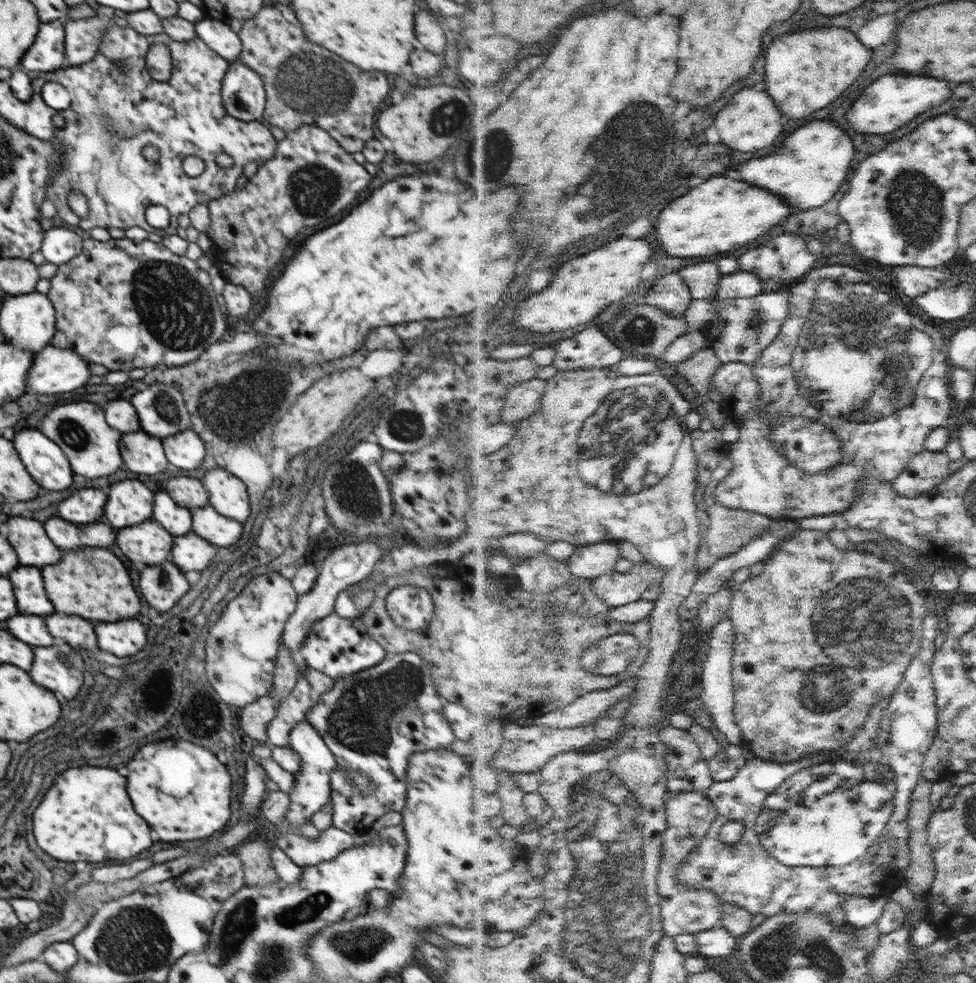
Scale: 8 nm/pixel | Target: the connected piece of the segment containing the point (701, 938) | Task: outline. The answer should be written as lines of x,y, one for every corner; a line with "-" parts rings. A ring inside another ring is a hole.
718,926
697,935
701,956
730,956
738,949
741,938
732,934
725,926

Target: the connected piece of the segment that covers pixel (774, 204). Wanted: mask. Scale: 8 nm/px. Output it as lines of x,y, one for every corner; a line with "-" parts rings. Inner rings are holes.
716,176
706,184
694,188
684,198
674,200
662,212
658,232
662,246
668,248
672,256
710,256
750,246
760,236
768,234
768,230
782,225
794,212
794,206
790,206
780,196
770,194
770,190
766,188
752,186
728,176

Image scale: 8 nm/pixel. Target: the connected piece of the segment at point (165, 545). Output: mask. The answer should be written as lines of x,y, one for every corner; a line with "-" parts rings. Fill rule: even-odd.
142,522
120,530
118,546
132,562
156,566
170,558
174,539
159,522

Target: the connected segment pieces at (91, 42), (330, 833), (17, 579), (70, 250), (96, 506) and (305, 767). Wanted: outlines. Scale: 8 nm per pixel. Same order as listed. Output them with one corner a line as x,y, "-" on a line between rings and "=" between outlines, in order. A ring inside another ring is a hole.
96,5
97,15
78,20
65,19
65,62
67,66
80,66
90,62
101,48
103,30
112,26
114,9
=
334,826
321,831
318,839
308,839
291,832
280,834
275,846
281,848
298,866
314,866
334,860
341,852
354,848
354,835
=
20,566
12,574
8,574
12,584
14,584
14,594
16,594
16,604
20,614
38,614
38,616
48,616
54,612
52,602
44,596
44,582
42,574
38,568
32,566
=
54,226
45,231
41,242
41,251
47,262
57,267
78,256
82,249
82,238
65,227
=
84,488
58,504
60,518
74,524
92,524
104,516
106,494
102,490
=
308,721
297,722
289,734
289,747
293,748
302,760
300,771
294,775
295,787
289,793
291,800
287,815
282,822
276,824
277,830
280,828
288,828
290,824
300,826
304,822
308,822
309,818
318,812
322,805
331,800
331,782
330,772
337,769
338,764
335,756
328,748
328,745
321,739
320,734
316,732
316,728
309,724

